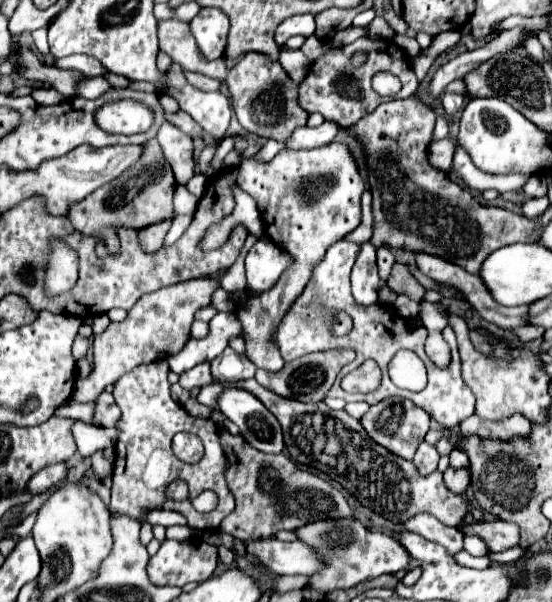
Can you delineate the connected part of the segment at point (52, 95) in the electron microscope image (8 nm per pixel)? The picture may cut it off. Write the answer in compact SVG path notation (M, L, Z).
M37 88L32 91L31 96L40 106L57 105L64 101L63 96L55 88Z

